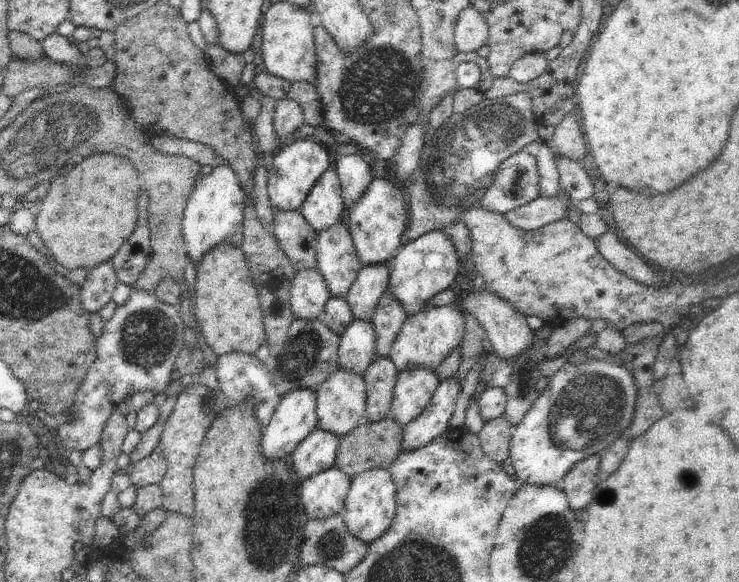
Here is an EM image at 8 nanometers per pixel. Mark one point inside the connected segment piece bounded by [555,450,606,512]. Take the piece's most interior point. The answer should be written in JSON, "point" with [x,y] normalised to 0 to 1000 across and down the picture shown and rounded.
{"point":[782,833]}

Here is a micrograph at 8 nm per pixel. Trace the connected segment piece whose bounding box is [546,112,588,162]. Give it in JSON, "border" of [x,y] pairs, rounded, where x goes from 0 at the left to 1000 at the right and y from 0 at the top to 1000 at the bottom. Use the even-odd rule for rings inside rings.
{"border":[[[777,192],[760,203],[760,210],[751,218],[750,234],[739,246],[750,263],[777,277],[789,278],[796,261],[789,223]]]}

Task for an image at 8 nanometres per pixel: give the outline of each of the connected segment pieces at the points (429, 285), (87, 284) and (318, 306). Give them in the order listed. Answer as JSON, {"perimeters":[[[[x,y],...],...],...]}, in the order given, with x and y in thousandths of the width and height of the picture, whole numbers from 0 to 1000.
{"perimeters":[[[[585,395],[564,412],[540,430],[540,436],[528,452],[529,469],[526,488],[530,509],[547,526],[549,540],[559,543],[590,510],[590,505],[601,502],[613,488],[620,474],[620,445],[614,416],[606,399]]],[[[152,447],[130,457],[120,467],[110,491],[108,510],[114,533],[120,540],[135,538],[152,515],[154,495],[160,485]]],[[[403,464],[395,478],[392,519],[399,546],[429,550],[447,512],[440,479],[430,464]]]]}

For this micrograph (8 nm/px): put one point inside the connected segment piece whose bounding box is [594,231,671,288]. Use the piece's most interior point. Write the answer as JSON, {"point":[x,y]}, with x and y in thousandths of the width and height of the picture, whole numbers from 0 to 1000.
{"point":[854,454]}

